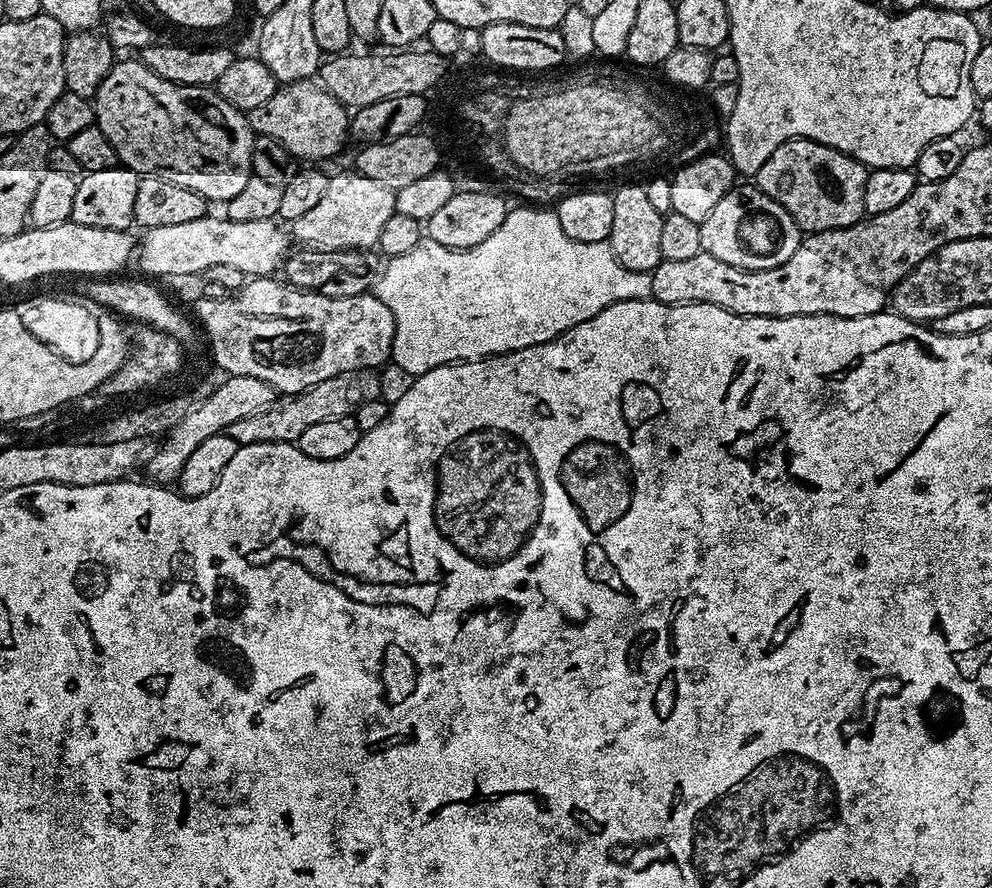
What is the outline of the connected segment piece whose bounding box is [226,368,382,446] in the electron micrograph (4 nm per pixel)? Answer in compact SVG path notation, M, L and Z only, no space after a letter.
M363 368L357 372L343 372L334 378L326 378L326 382L318 382L301 392L289 392L277 395L266 410L258 410L248 418L238 418L229 425L226 434L234 438L237 446L246 444L291 444L309 428L318 422L326 422L330 418L342 418L355 413L358 406L371 400L381 399L379 371Z

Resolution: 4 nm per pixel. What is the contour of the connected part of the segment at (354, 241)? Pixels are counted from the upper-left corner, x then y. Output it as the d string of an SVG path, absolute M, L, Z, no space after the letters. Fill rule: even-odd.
M349 170L329 175L326 194L302 218L291 221L290 232L301 240L301 245L316 250L341 252L344 248L371 249L382 234L382 225L396 210L396 193L374 178L366 178L361 172Z

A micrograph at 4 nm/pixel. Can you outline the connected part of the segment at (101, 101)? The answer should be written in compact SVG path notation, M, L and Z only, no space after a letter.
M139 59L124 60L113 63L110 74L106 74L106 78L102 82L102 86L96 92L94 97L94 107L96 109L96 124L106 134L106 138L110 138L110 142L114 146L119 163L125 168L132 169L137 174L155 174L163 180L174 182L178 186L186 186L186 190L194 190L198 194L202 194L204 199L209 202L226 202L230 198L234 198L234 194L239 194L246 186L246 182L252 177L252 142L254 133L252 127L248 124L248 118L245 113L240 112L234 106L230 106L230 102L226 102L220 96L220 93L208 86L197 86L195 84L175 84L166 78L162 78L158 74L154 74Z

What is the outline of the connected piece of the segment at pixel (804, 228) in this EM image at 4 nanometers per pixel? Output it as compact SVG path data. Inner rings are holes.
M793 138L778 145L770 158L766 158L766 162L756 172L754 184L786 209L790 218L794 218L794 222L800 227L801 233L811 234L835 228L849 228L860 223L864 216L862 190L866 186L868 173L869 169L865 165L859 164L853 156L839 152L837 148L820 144L817 140Z

